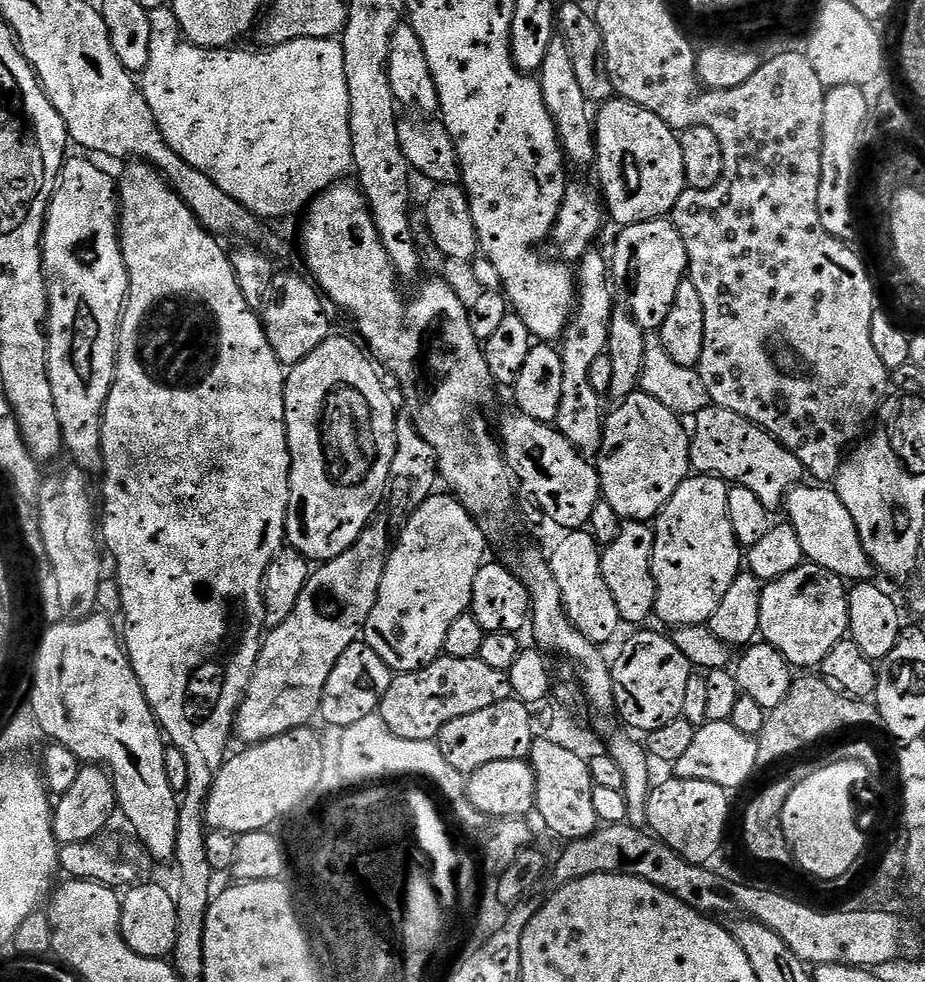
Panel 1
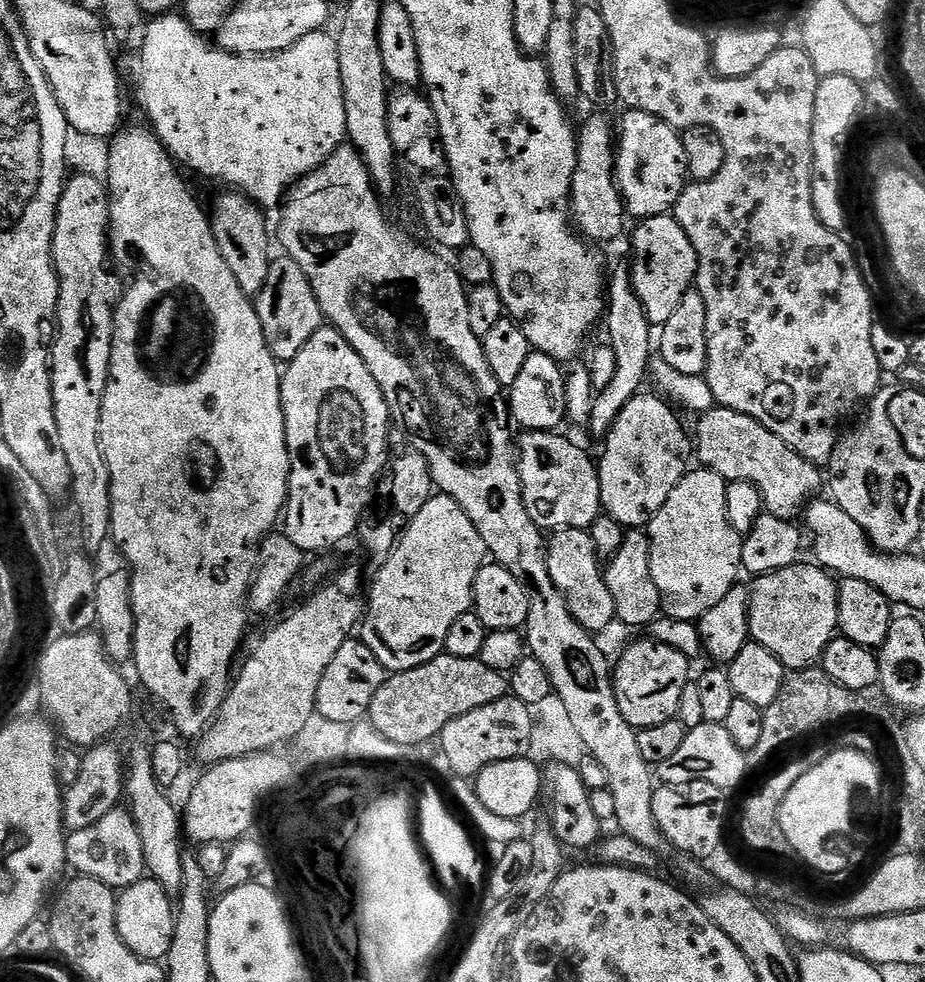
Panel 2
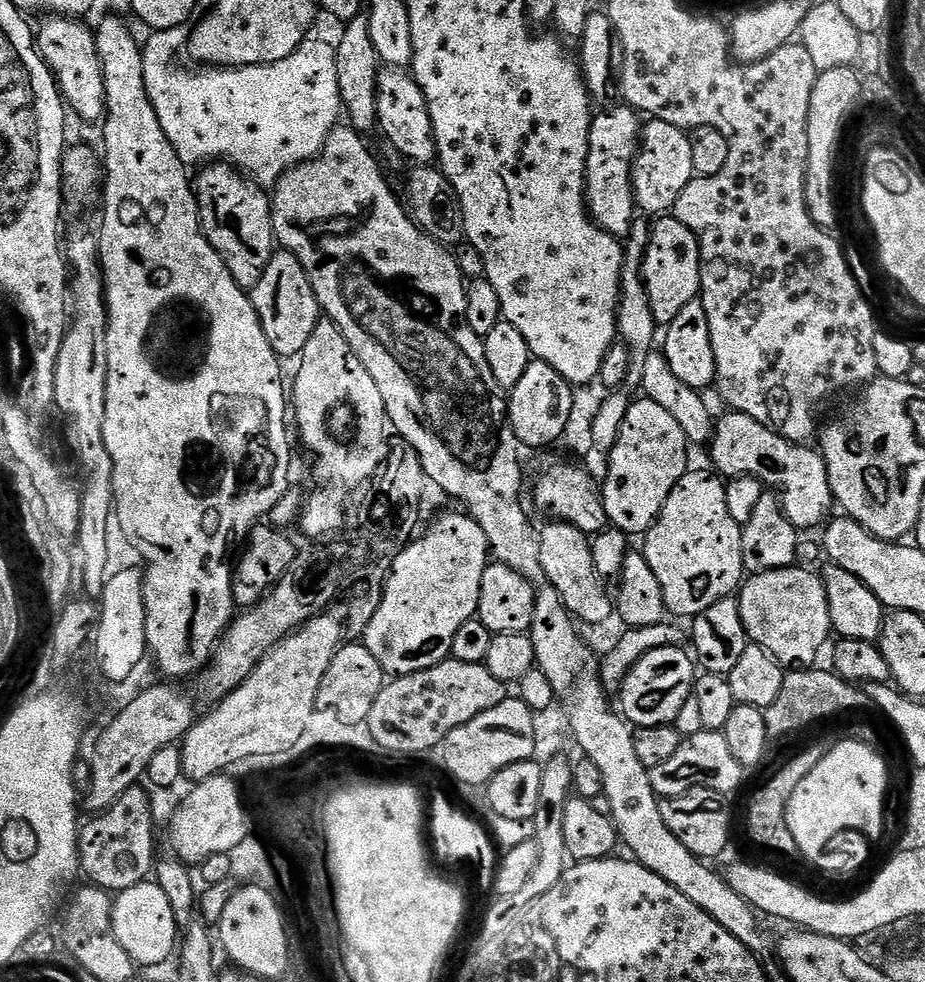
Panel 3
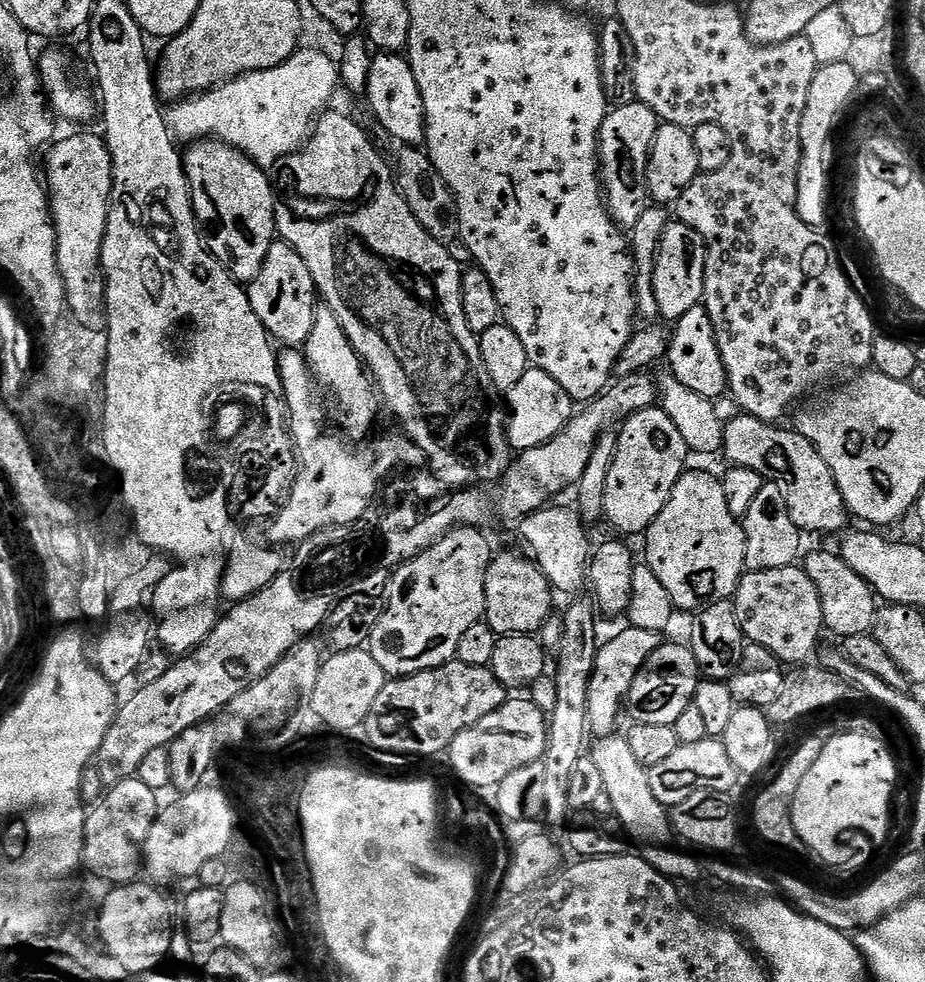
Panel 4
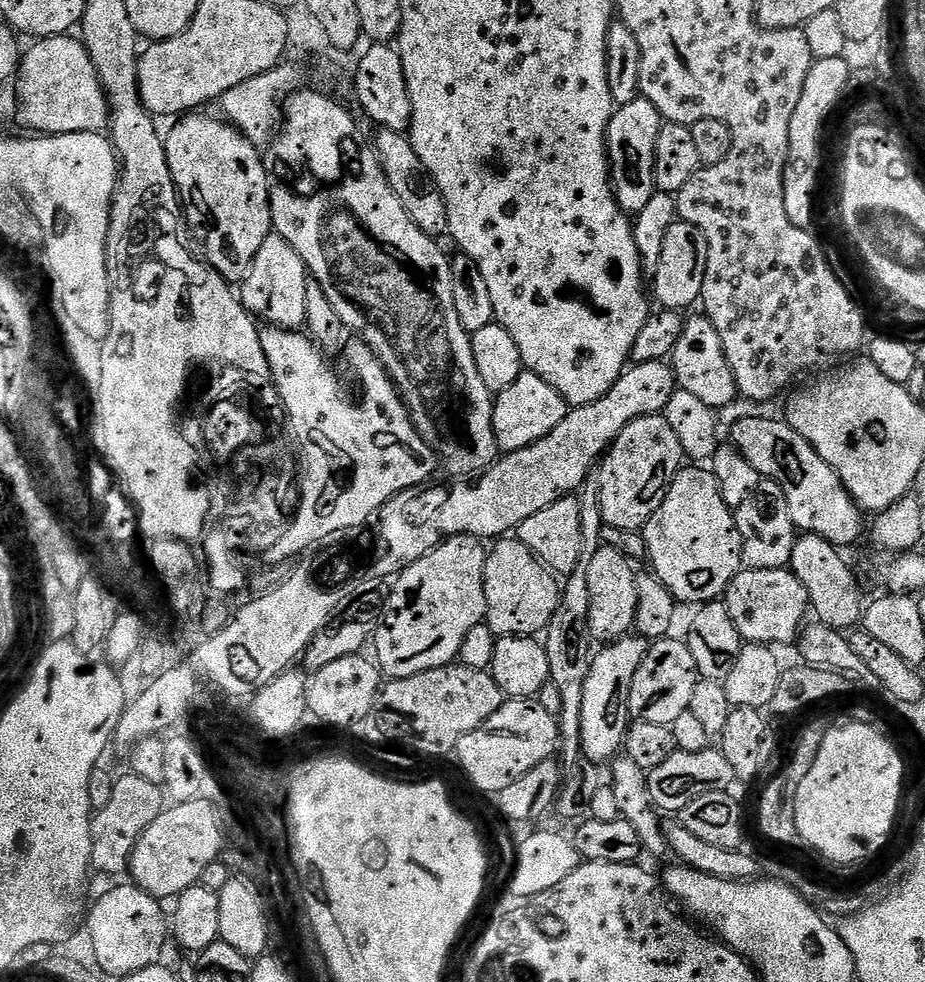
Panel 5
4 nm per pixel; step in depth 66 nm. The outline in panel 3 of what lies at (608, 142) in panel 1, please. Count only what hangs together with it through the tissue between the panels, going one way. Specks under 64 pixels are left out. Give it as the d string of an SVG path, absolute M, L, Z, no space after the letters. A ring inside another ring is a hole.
M649 119L642 128L640 151L632 164L632 189L641 213L668 214L675 209L682 190L694 179L694 153L690 151L690 135L670 122Z

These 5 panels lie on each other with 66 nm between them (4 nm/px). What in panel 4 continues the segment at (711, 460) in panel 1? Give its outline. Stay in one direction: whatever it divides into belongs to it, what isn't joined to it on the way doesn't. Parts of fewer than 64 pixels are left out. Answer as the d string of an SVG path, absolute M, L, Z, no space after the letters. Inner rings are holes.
M747 414L735 416L724 425L722 456L729 460L729 465L754 470L767 483L777 484L786 498L786 506L790 506L790 518L794 518L794 526L801 533L843 533L849 527L847 524L850 513L834 482L830 466L826 466L822 454L818 454L818 450L805 436L801 436L791 427L780 427L784 426L777 426Z

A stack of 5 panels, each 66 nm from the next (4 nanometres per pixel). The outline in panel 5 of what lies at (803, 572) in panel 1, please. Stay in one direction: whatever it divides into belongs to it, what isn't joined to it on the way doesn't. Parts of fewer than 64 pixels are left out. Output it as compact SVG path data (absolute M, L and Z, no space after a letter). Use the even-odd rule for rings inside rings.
M745 567L730 582L722 602L730 610L734 626L738 626L741 641L749 644L777 646L788 644L791 640L793 643L805 627L804 615L810 612L806 586L802 586L802 582L798 582L796 575L788 568L758 570Z

